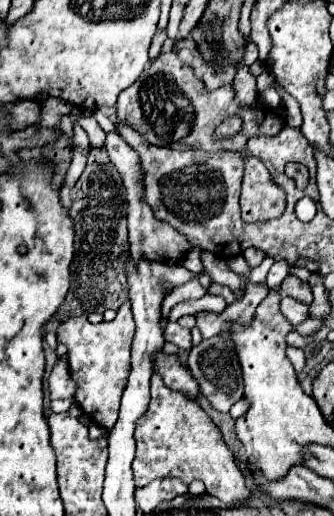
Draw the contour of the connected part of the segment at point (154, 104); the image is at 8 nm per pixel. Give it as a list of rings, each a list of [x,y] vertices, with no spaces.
[[[162,52],[144,72],[140,78],[120,92],[116,102],[116,120],[134,128],[154,146],[170,146],[178,150],[222,150],[226,148],[228,140],[212,140],[212,128],[224,120],[228,114],[244,116],[244,132],[236,136],[236,142],[246,142],[252,134],[266,134],[276,136],[284,128],[284,118],[276,112],[272,114],[262,102],[252,106],[244,106],[236,102],[232,84],[220,86],[214,92],[208,92],[204,82],[194,76],[194,70],[184,64],[176,52]]]

